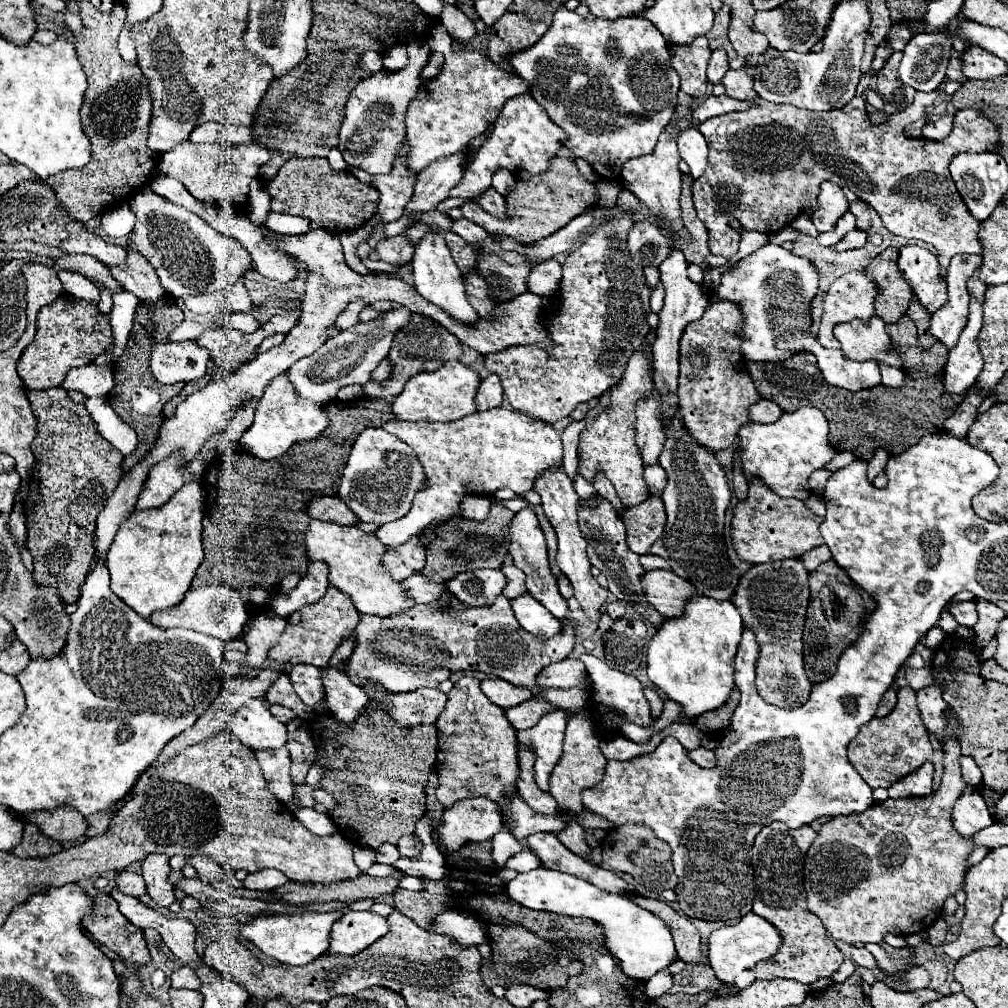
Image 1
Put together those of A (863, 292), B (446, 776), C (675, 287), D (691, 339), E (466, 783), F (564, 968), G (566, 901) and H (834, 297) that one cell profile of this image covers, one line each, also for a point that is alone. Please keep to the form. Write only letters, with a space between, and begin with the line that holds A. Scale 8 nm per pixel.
A H
B E
C
D
F
G

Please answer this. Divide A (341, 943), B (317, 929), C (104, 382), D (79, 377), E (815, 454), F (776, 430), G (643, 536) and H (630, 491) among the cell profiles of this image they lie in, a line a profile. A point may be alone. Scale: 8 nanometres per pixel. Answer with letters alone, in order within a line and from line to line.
A
B
C D
E F
G
H

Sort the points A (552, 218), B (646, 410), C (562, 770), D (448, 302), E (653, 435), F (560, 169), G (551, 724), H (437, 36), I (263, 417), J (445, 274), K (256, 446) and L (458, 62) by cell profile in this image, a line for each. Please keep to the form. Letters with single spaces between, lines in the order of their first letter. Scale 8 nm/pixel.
A F
B E
C
D J
G
H L
I K

